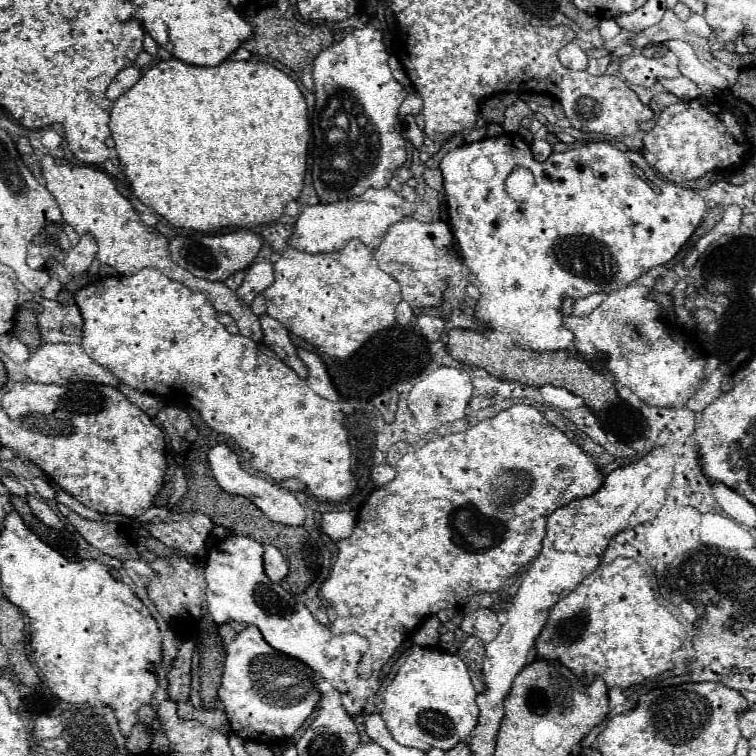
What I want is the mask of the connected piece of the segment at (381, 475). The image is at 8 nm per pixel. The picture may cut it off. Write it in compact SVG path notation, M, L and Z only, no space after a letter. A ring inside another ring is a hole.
M382 463L382 465L376 465L374 471L372 471L372 479L378 487L384 487L388 481L392 481L396 477L396 467L394 465L388 465L388 463Z

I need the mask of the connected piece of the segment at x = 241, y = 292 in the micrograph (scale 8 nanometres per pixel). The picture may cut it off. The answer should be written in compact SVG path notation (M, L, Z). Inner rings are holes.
M262 259L256 261L254 265L250 265L250 269L246 271L244 283L238 289L238 297L244 303L252 303L256 295L260 295L266 287L270 287L274 281L274 263L270 259Z

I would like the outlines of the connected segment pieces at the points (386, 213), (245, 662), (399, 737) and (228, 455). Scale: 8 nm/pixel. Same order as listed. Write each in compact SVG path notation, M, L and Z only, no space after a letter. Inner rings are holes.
M390 187L368 189L360 197L306 207L296 221L296 233L292 235L290 245L308 253L320 253L320 251L336 251L342 247L342 241L350 241L350 237L356 237L368 249L374 251L384 241L388 227L406 219L410 213L412 213L410 203Z
M248 625L226 647L224 675L218 689L218 699L230 719L232 731L242 739L266 737L282 739L294 735L294 731L314 713L320 699L316 689L318 675L280 651L274 651L260 635L256 625Z
M413 644L396 677L384 689L380 715L392 737L404 747L416 747L422 751L454 749L472 733L478 721L476 689L470 683L464 661L440 648Z
M216 445L208 451L208 461L212 467L212 473L218 481L218 485L226 491L226 493L234 493L234 495L242 495L246 499L250 499L256 507L262 509L262 513L274 521L274 523L282 523L282 525L304 525L306 519L306 511L300 505L300 501L286 489L272 485L270 481L266 481L264 477L246 473L242 468L239 459L236 459L236 453L232 449L228 449L226 445Z

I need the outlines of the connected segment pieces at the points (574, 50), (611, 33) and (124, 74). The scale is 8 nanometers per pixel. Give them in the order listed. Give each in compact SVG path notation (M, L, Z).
M574 41L574 43L568 43L560 49L558 53L560 57L560 63L572 71L584 71L588 67L588 57L586 57L586 51Z
M604 19L604 21L600 23L598 31L600 31L600 37L602 37L602 39L612 39L612 37L616 37L616 35L620 33L620 27L616 25L614 19Z
M130 65L130 67L122 69L122 71L114 77L112 85L110 85L108 91L106 91L108 99L110 99L110 101L116 101L116 99L118 99L122 93L126 93L140 77L142 77L142 69L136 67L136 65Z

